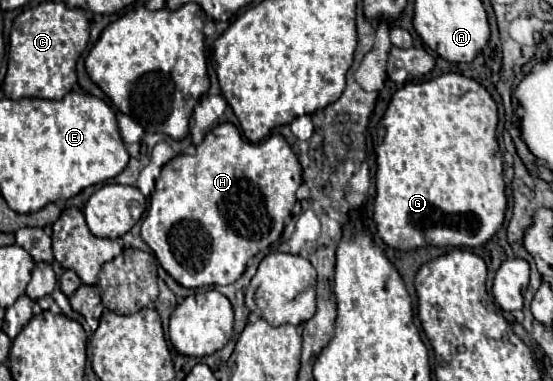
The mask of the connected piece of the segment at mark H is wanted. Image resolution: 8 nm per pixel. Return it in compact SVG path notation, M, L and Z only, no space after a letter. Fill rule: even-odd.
M230 122L214 126L196 154L180 154L172 158L156 178L156 188L150 196L148 214L142 222L140 236L150 246L160 266L184 288L226 286L236 282L246 270L246 262L256 252L274 244L284 230L294 204L296 190L302 184L302 168L296 154L282 134L250 144Z

